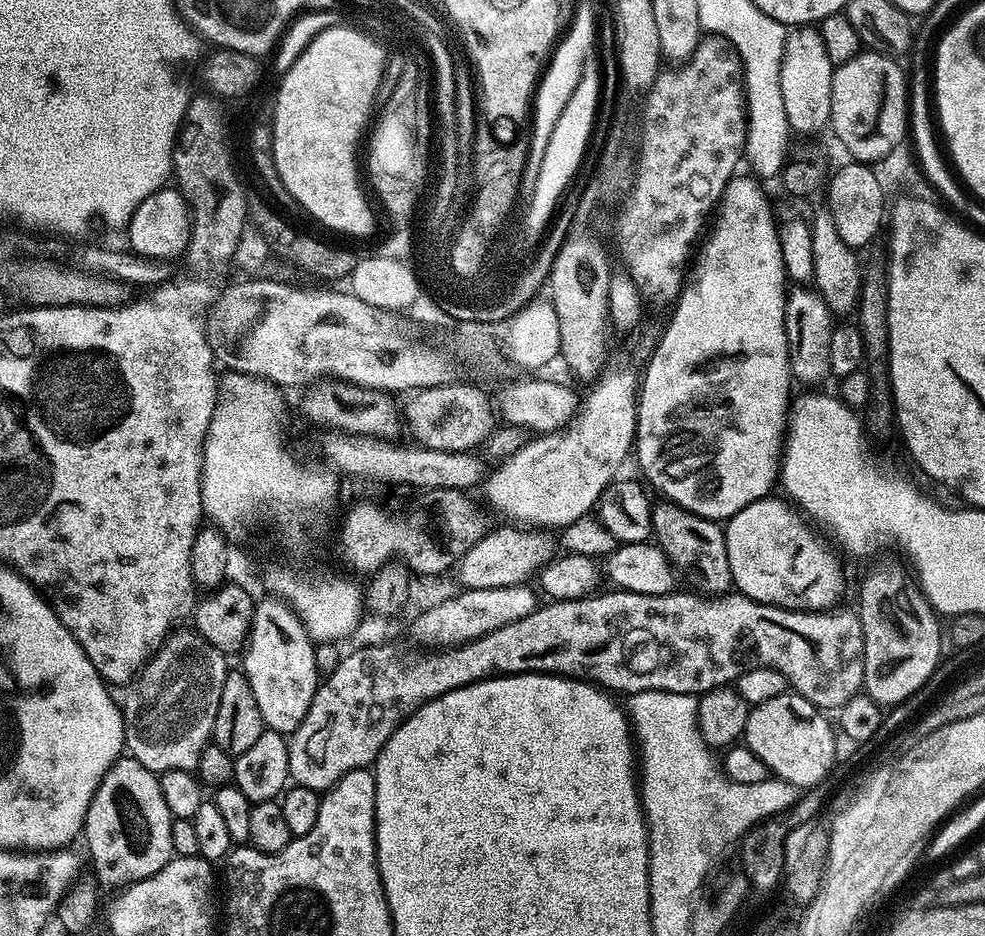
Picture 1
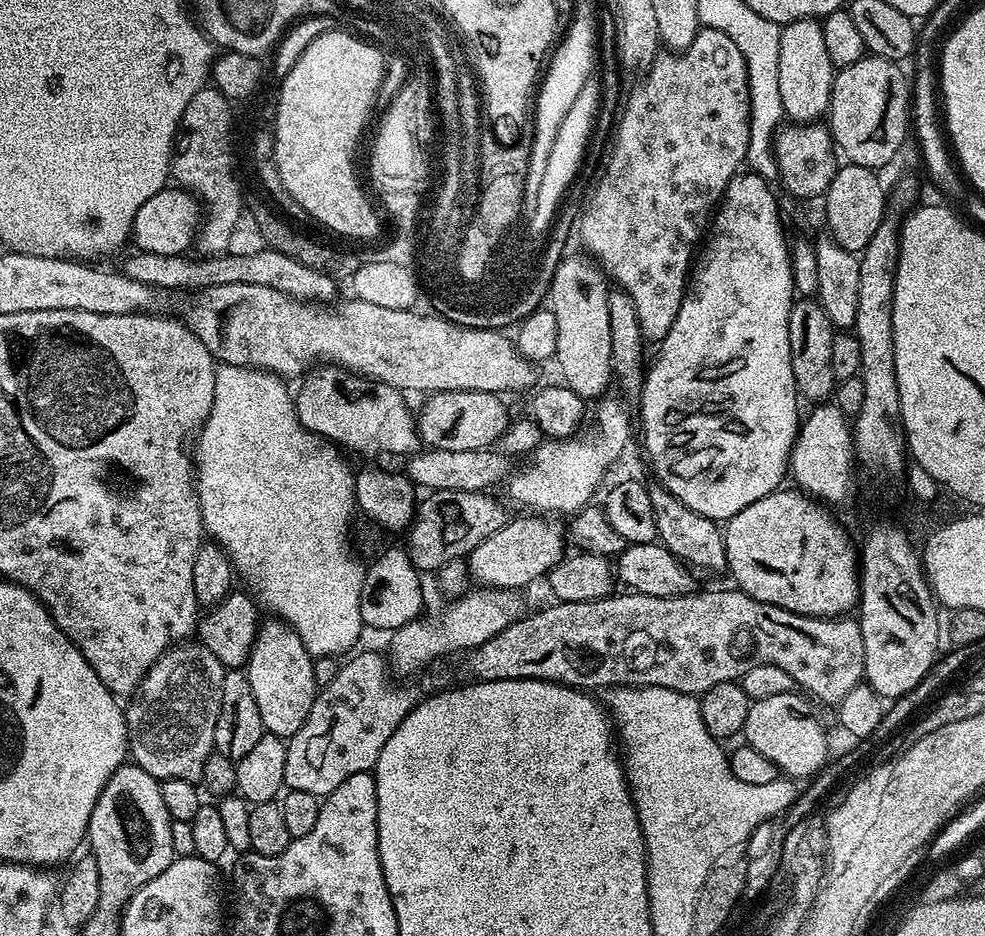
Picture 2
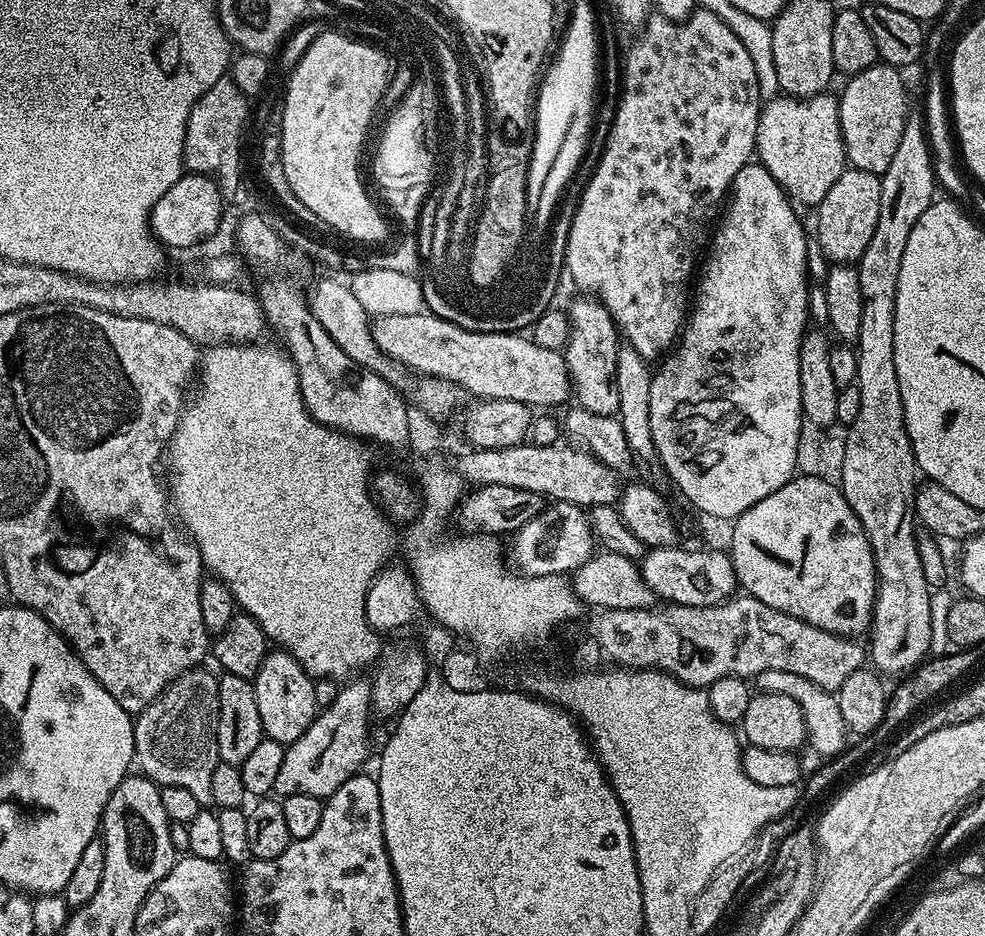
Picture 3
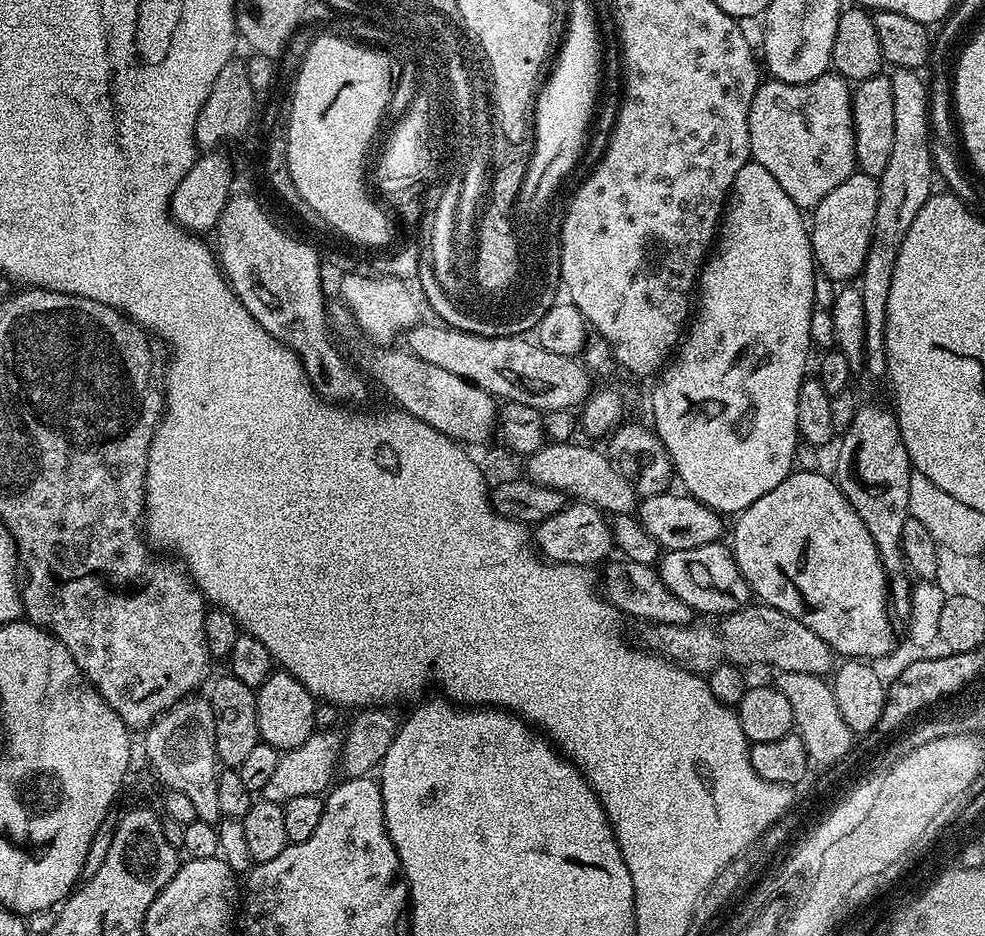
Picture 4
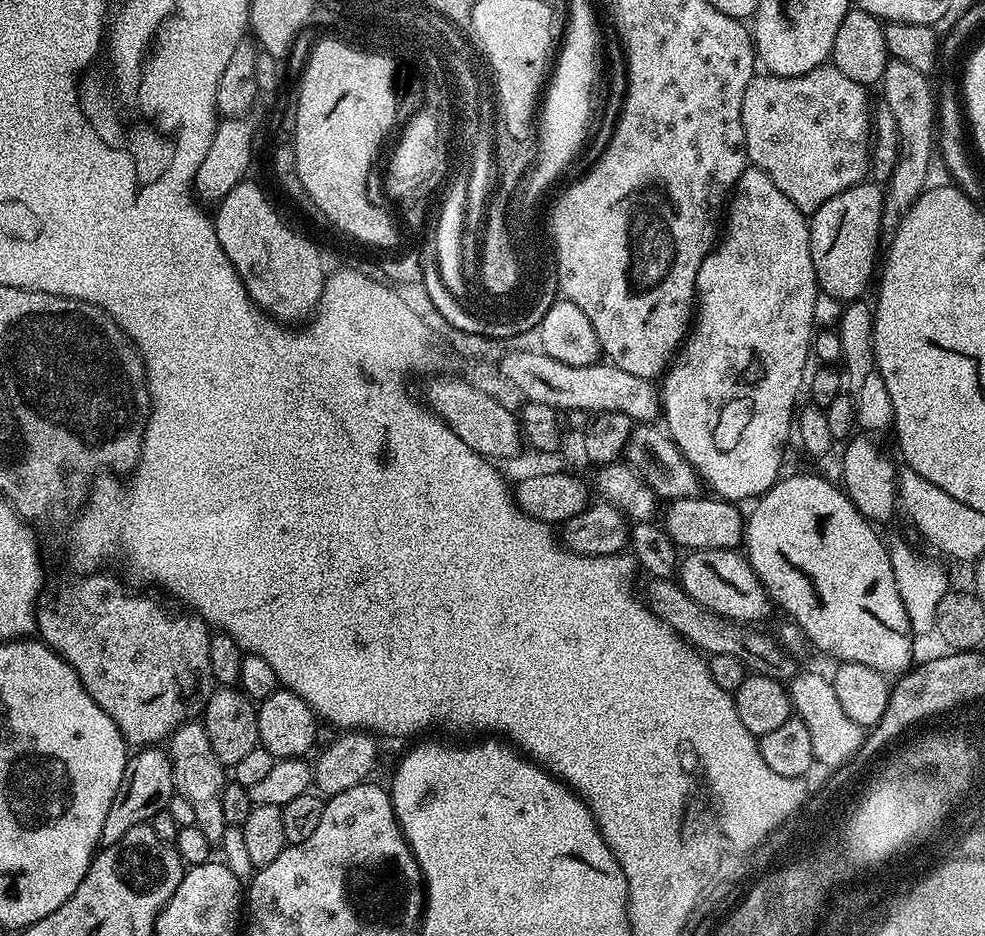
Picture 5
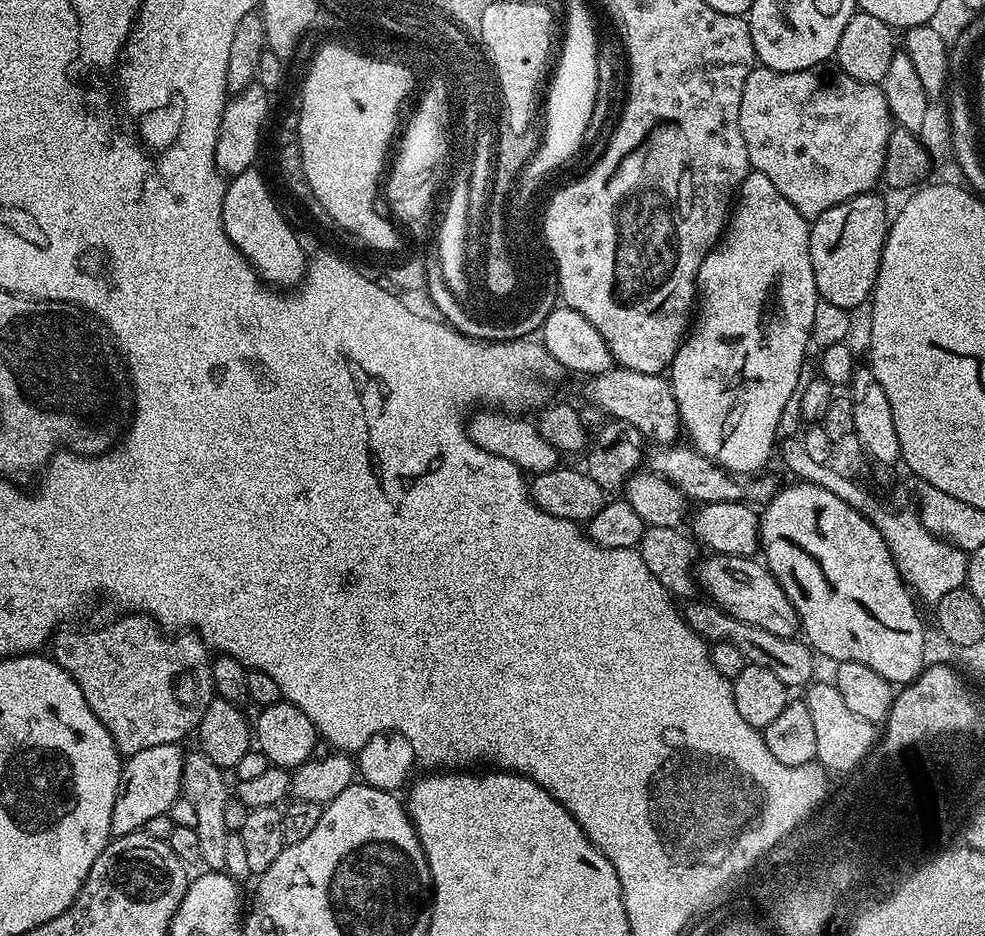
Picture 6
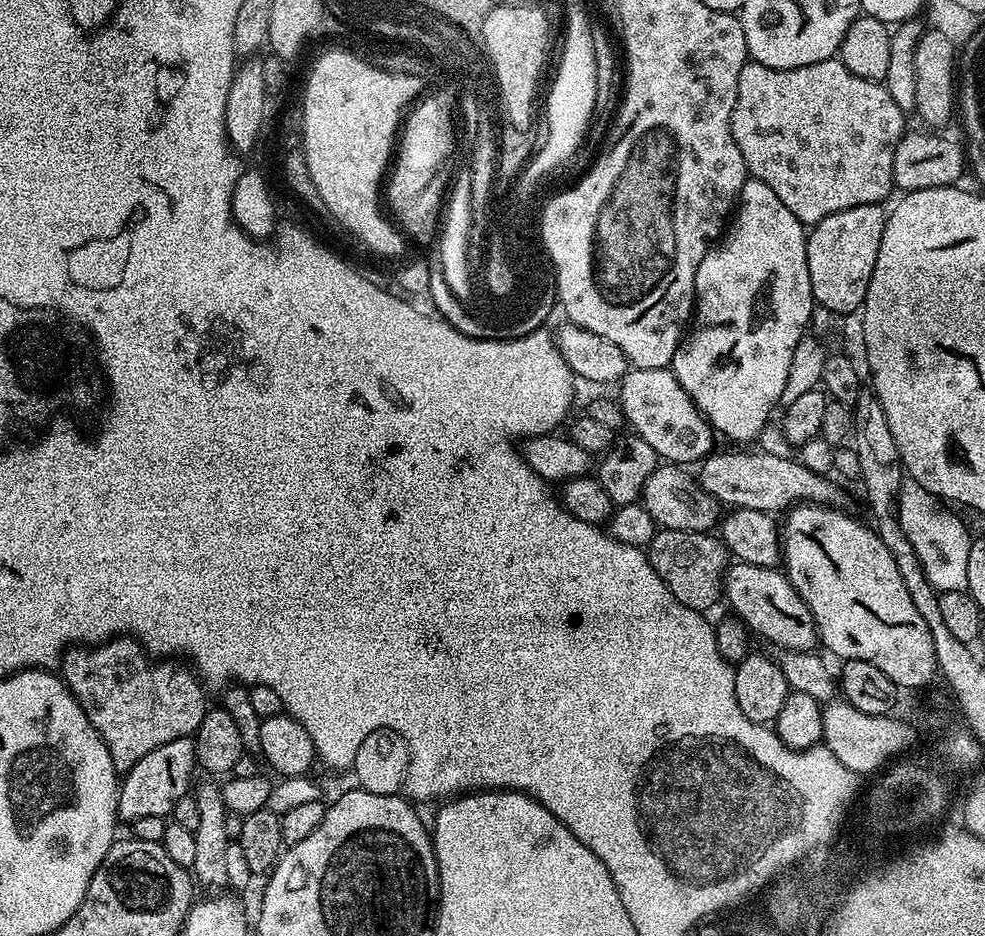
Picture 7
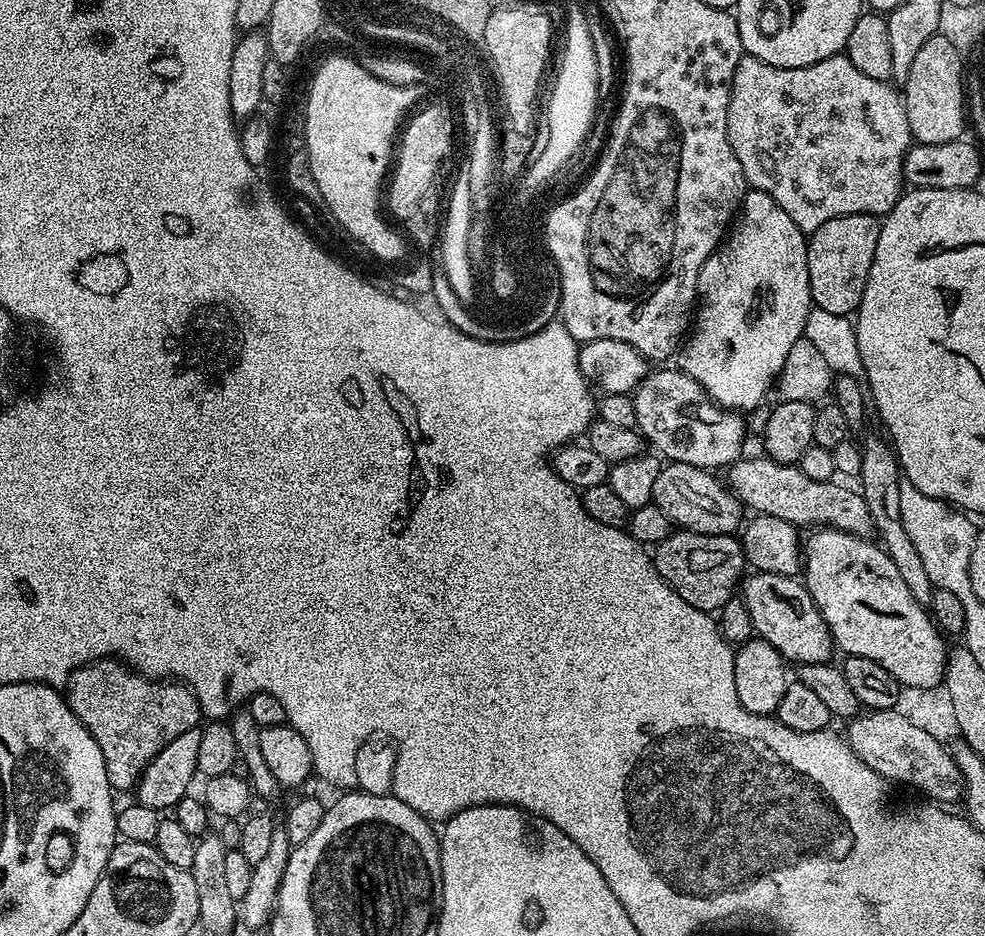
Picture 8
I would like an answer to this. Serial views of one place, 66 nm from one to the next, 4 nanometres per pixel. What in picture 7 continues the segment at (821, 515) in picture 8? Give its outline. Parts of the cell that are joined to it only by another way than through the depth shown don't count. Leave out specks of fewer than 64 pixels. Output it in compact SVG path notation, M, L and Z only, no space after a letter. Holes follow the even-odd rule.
M744 450L736 451L740 452L713 451L698 464L698 479L702 490L706 490L722 506L732 510L745 508L780 514L780 511L783 513L805 502L825 506L843 505L844 492L834 481L828 480L832 478L814 470L806 470L799 459L792 457L791 460L776 452L752 452L747 456Z

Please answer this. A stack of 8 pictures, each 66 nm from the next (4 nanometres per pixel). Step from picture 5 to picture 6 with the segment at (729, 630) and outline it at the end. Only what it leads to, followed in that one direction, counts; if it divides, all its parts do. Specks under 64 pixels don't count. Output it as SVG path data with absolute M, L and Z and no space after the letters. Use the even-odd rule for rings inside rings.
M692 598L683 605L684 621L708 642L730 642L742 653L749 664L754 666L766 666L775 676L782 681L789 690L803 689L813 683L812 659L814 653L803 639L790 636L770 634L770 630L762 630L762 626L750 626L738 618L729 616L723 608L717 608L707 599Z

